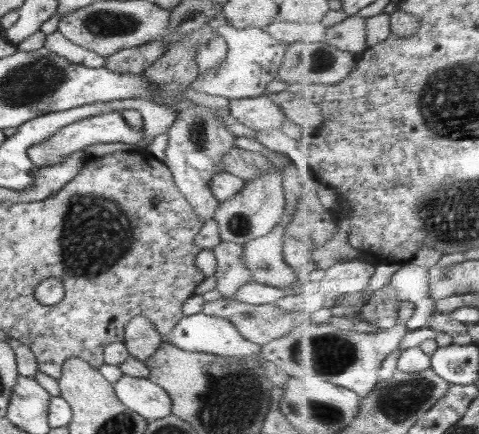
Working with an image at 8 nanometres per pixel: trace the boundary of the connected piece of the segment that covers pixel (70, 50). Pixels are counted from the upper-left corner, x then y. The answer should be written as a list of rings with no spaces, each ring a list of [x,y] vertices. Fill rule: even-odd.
[[[59,30],[47,34],[43,46],[57,55],[61,55],[71,62],[83,64],[85,67],[98,68],[105,65],[105,56],[95,54],[91,50],[69,41]]]

